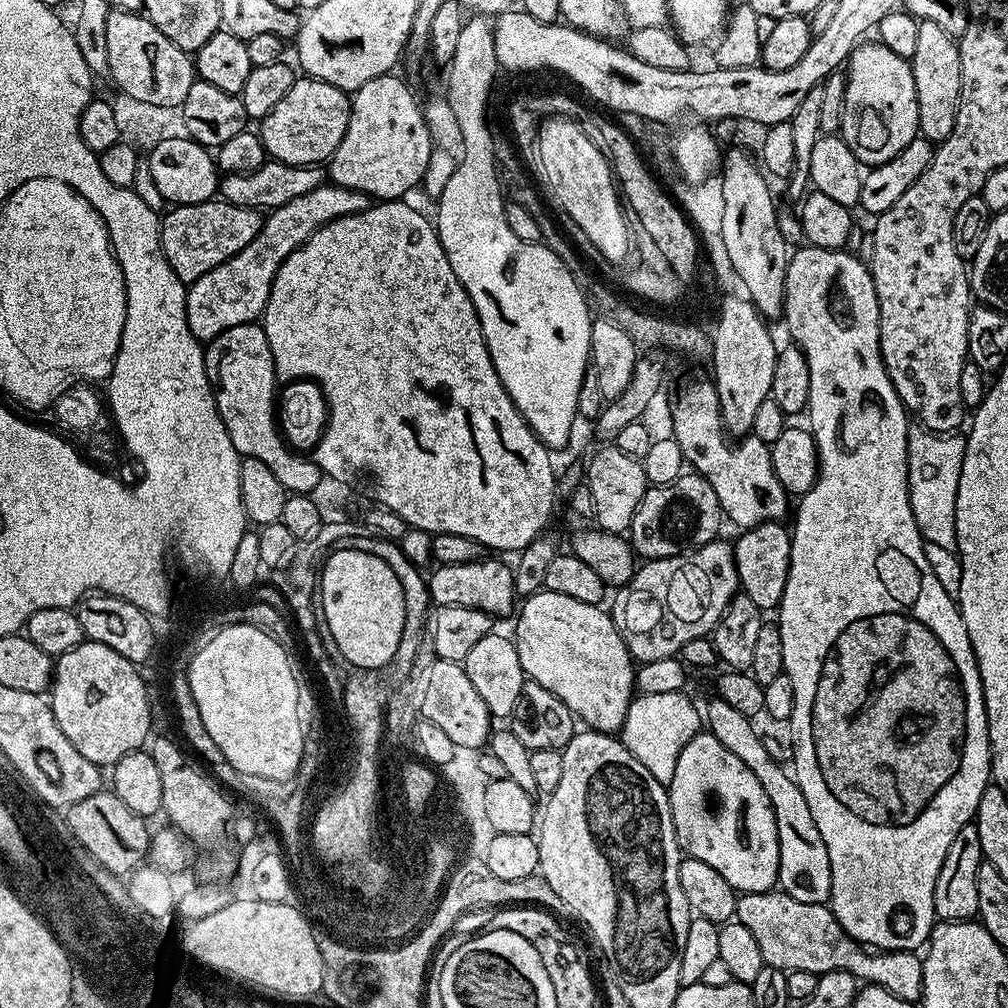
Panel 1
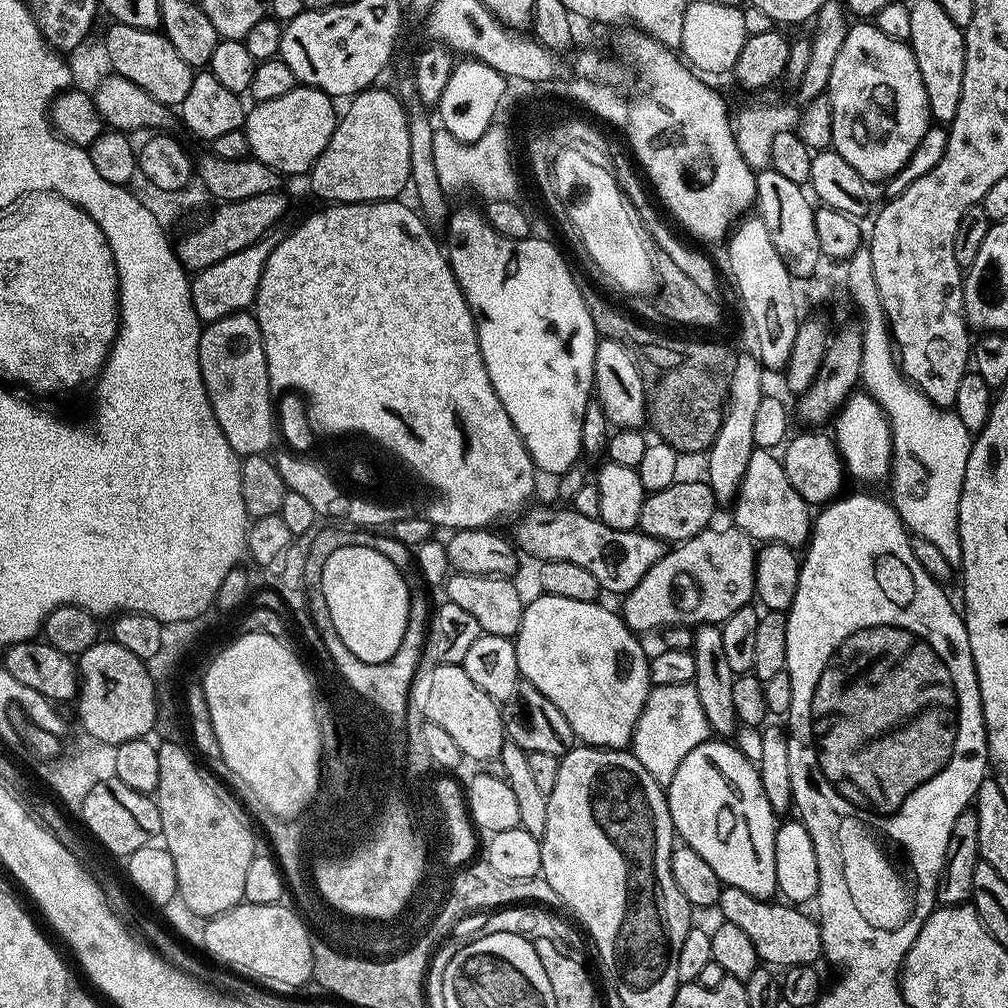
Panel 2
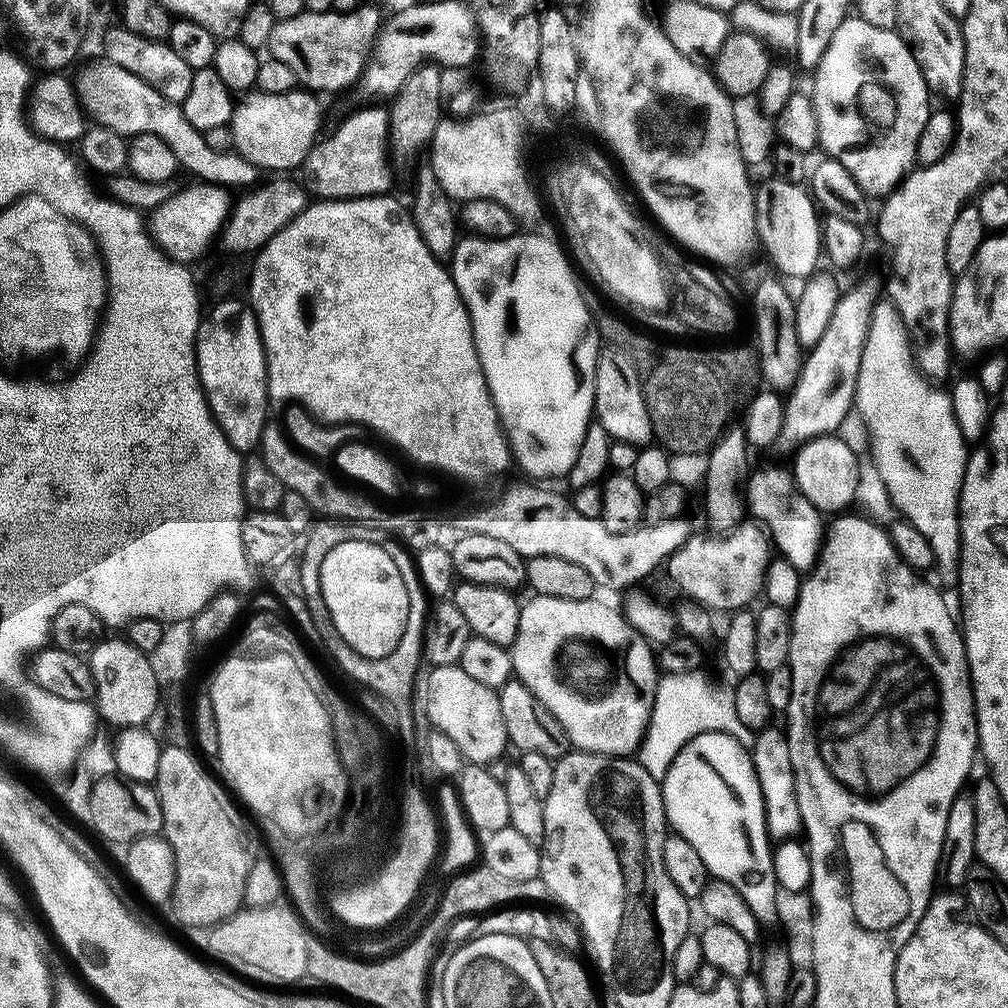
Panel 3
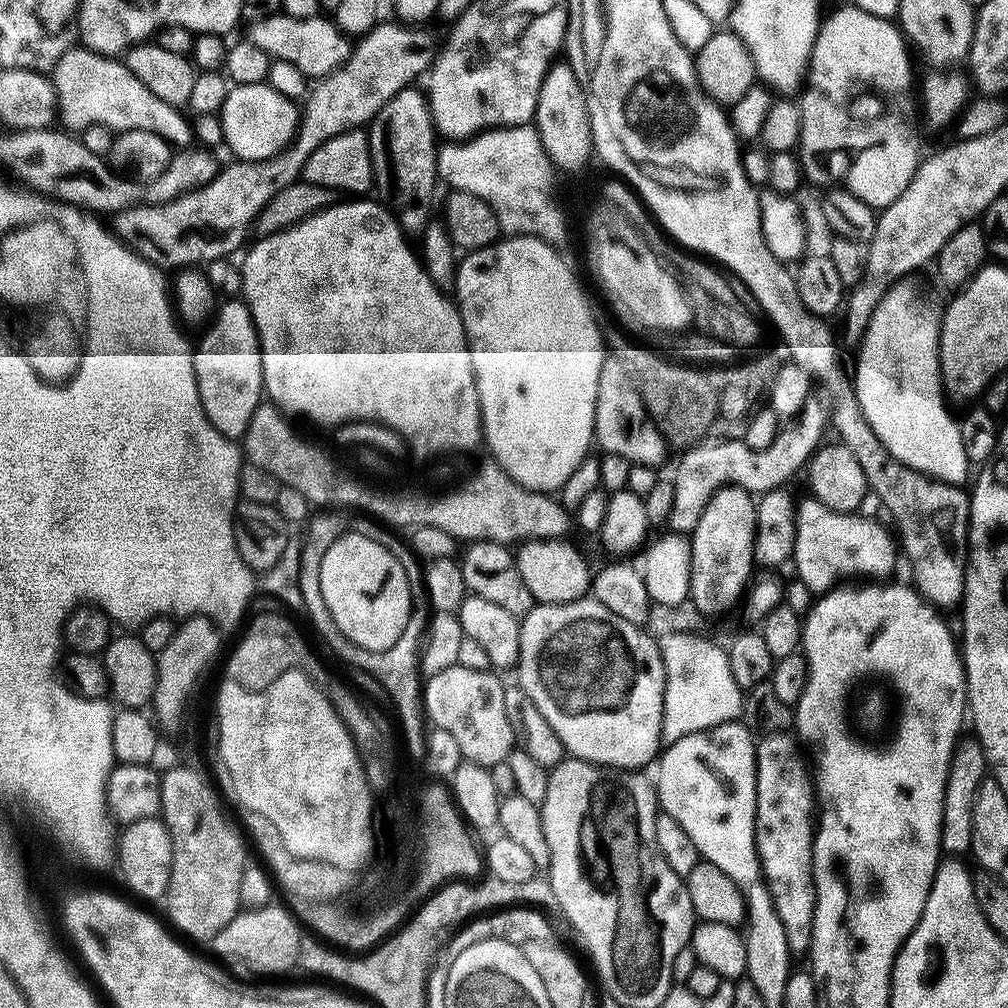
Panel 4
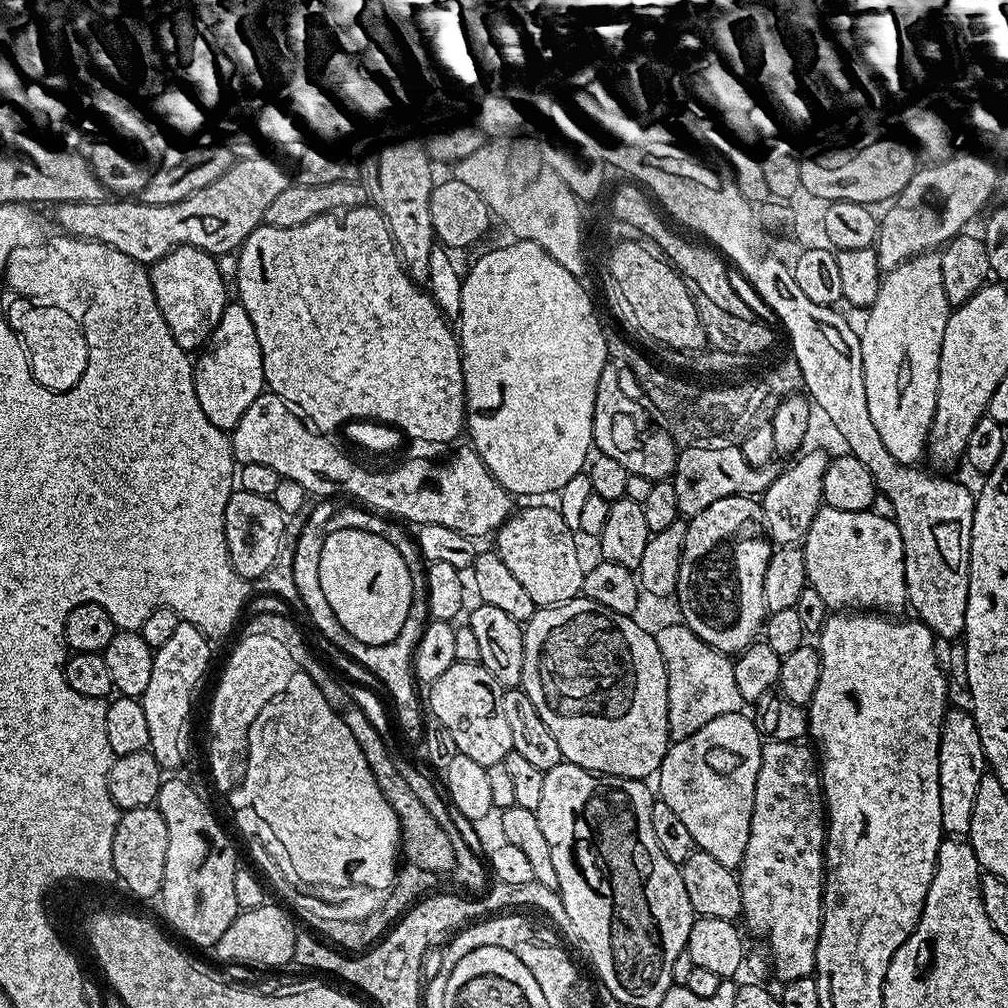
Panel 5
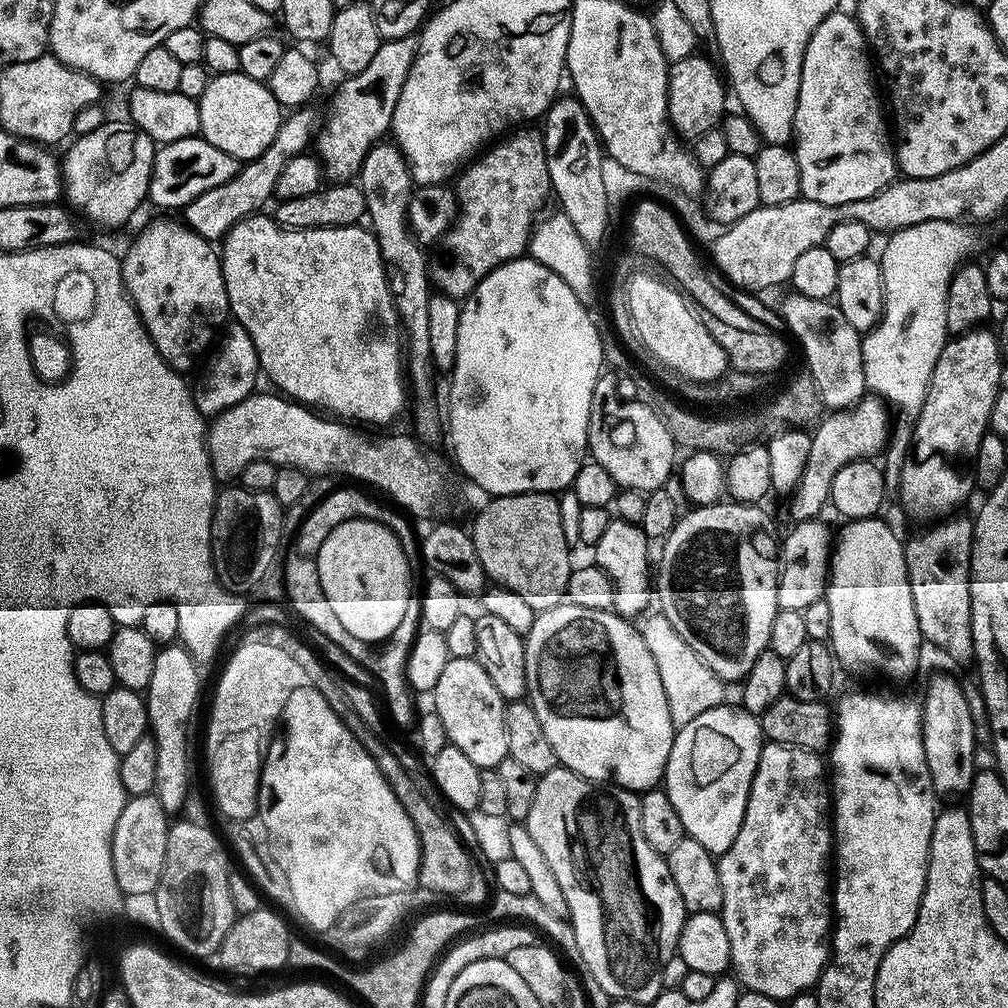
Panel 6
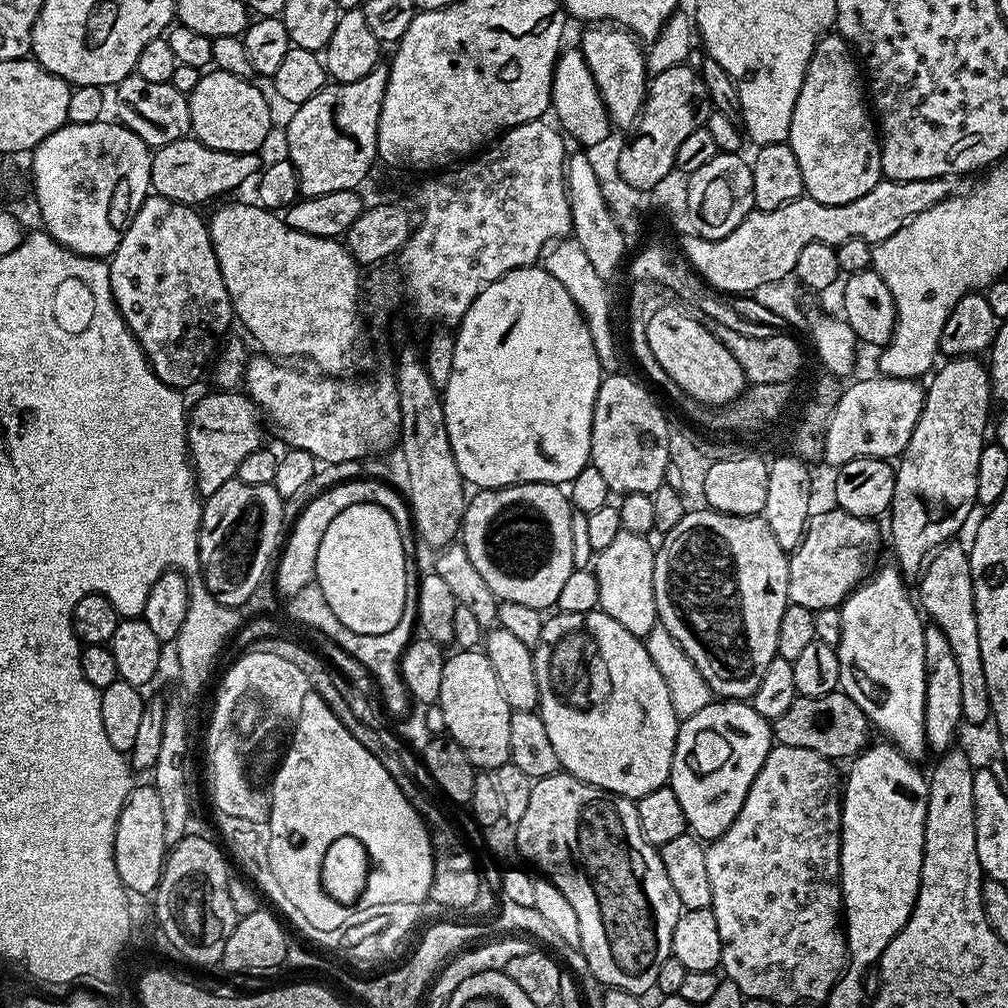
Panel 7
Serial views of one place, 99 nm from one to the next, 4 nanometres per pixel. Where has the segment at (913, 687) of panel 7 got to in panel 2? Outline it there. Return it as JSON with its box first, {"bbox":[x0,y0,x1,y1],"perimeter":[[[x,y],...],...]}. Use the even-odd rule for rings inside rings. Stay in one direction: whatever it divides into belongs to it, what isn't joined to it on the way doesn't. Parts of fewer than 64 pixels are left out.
{"bbox":[734,448,814,549],"perimeter":[[[756,448],[750,454],[750,466],[746,466],[734,507],[735,527],[751,536],[753,541],[775,542],[794,549],[807,545],[814,523],[810,505],[800,497],[798,490],[794,490],[794,486],[790,486],[790,478],[786,478],[781,457],[775,451]]]}

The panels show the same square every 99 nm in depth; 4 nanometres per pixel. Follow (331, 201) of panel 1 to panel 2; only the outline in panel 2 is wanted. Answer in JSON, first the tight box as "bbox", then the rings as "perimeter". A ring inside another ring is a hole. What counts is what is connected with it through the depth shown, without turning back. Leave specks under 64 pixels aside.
{"bbox":[191,238,273,324],"perimeter":[[[265,238],[258,244],[246,246],[246,250],[238,250],[238,254],[230,254],[230,258],[222,258],[222,262],[214,262],[214,266],[201,268],[191,277],[192,305],[204,324],[212,324],[218,318],[226,318],[255,305],[258,282],[262,278],[266,258],[270,258],[272,253],[272,245],[273,241]]]}

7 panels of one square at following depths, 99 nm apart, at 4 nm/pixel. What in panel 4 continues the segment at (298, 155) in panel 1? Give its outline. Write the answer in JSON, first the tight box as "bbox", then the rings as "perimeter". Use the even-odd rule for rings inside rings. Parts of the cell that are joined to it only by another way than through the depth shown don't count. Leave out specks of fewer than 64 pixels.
{"bbox":[218,83,301,162],"perimeter":[[[268,83],[238,84],[229,87],[226,102],[218,113],[224,131],[223,143],[240,162],[268,160],[283,152],[298,135],[301,109],[278,94]]]}

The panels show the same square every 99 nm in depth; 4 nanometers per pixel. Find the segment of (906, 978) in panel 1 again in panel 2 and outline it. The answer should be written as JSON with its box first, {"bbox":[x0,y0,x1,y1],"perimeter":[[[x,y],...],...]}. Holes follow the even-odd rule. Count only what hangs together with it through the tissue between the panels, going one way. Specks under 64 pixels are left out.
{"bbox":[718,886,824,966],"perimeter":[[[727,886],[720,889],[718,912],[729,924],[740,927],[754,942],[757,957],[768,966],[791,966],[793,964],[816,964],[821,959],[824,947],[820,925],[812,920],[799,907],[788,902],[772,904],[771,899],[760,900],[756,896],[746,894],[746,890],[738,890]]]}

